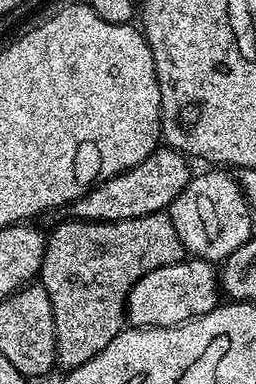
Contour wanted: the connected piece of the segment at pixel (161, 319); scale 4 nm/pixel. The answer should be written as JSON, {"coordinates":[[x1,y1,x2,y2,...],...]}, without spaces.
{"coordinates":[[184,259,169,267,149,271,129,291,125,317,132,326,141,329,168,329,213,311,221,301,221,277,212,262]]}

